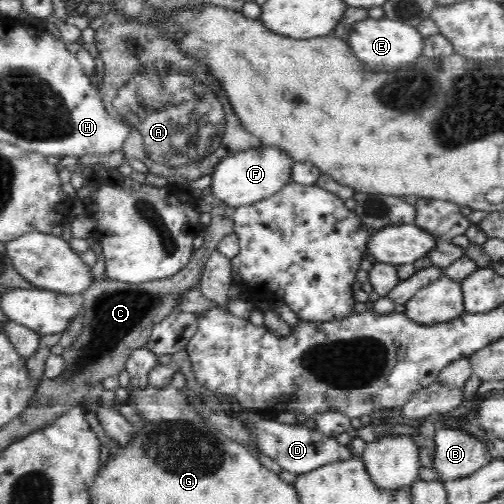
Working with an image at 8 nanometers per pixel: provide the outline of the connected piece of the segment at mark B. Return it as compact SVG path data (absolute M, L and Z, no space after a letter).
M439 425L434 442L434 470L443 483L464 478L493 460L488 443L482 443L462 429Z

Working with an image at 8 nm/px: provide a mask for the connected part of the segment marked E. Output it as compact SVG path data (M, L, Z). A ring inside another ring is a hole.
M385 16L381 19L368 17L357 22L350 34L347 34L346 41L351 45L352 52L360 60L364 60L368 68L374 72L392 72L422 58L424 39L417 27Z

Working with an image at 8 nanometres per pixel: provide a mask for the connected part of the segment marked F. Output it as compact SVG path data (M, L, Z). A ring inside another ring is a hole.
M261 144L260 148L248 148L222 159L211 172L210 192L229 208L238 209L276 195L290 183L291 168L295 162L283 149L275 145Z

